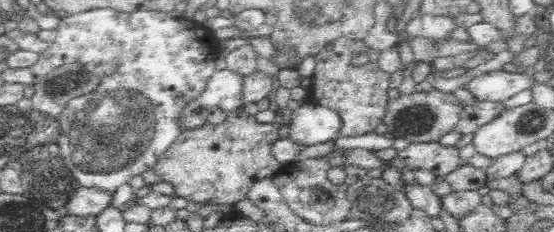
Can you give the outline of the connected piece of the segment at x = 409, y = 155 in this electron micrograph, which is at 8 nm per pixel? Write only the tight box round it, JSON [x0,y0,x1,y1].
[398,141,460,178]

